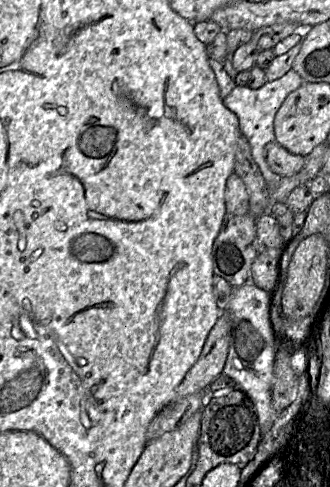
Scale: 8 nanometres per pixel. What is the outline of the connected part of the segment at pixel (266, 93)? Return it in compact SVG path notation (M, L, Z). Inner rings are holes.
M291 69L282 77L265 82L265 84L258 89L251 89L246 85L236 84L230 94L222 99L223 104L238 117L241 134L247 138L253 158L259 166L267 186L270 189L274 188L282 177L269 168L265 159L265 146L270 142L277 141L273 127L274 117L286 97L298 89L304 82L299 74Z

